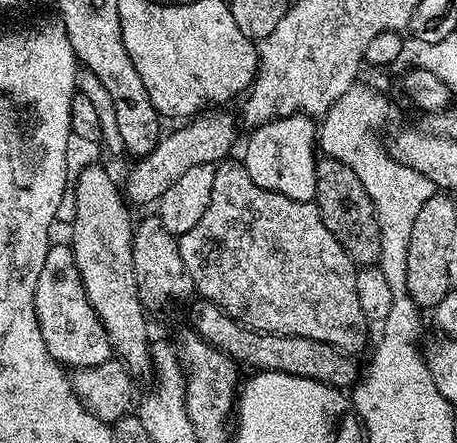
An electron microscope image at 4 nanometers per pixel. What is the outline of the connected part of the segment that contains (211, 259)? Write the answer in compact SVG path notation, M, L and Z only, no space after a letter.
M226 159L215 168L212 203L208 203L208 211L204 211L200 223L178 238L180 259L184 259L195 290L250 329L316 339L335 345L344 353L358 355L366 345L368 320L356 291L358 269L354 260L340 247L332 231L324 227L314 201L288 199L288 195L258 187L245 164L237 165L232 160Z

